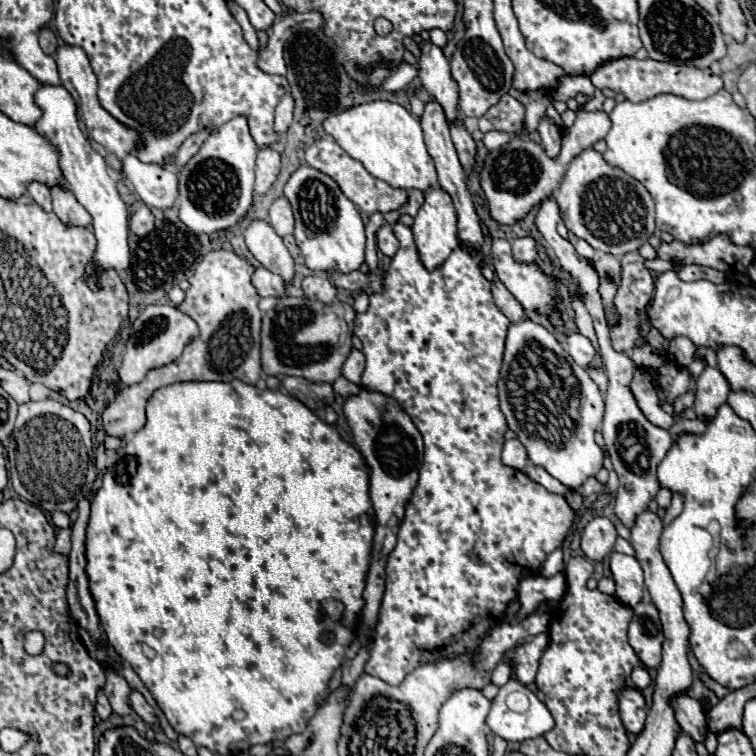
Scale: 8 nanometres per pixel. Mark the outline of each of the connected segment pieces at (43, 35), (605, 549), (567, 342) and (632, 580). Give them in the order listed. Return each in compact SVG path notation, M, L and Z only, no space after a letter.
M42 28L40 34L38 34L38 40L40 40L40 46L46 54L54 54L56 48L58 48L58 40L56 40L56 34L50 30L50 28Z
M598 516L586 524L580 538L580 548L586 554L586 558L602 562L612 552L616 536L618 534L614 524L608 518Z
M566 334L560 342L568 350L568 354L574 358L574 362L582 368L586 368L596 356L596 350L594 350L592 342L582 334Z
M612 552L610 568L616 582L616 598L622 604L634 608L642 600L644 592L644 576L640 562L634 556Z

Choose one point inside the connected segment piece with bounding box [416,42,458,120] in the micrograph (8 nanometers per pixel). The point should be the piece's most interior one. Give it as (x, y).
(433, 69)

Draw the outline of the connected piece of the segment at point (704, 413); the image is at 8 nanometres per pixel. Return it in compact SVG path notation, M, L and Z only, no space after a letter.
M706 366L696 380L696 406L694 412L700 420L712 420L718 408L726 402L730 392L728 380L718 368Z

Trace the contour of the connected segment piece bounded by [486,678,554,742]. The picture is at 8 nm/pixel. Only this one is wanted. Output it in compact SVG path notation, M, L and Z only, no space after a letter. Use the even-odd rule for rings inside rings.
M510 678L504 686L500 686L500 692L492 700L486 724L496 736L504 738L506 742L524 742L552 730L554 718L548 708L536 698L536 694L532 694L524 684L516 682L516 678ZM518 690L520 694L528 696L528 708L524 712L510 710L506 704L506 698Z

